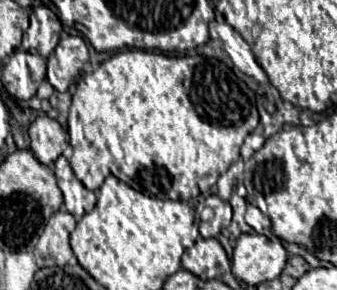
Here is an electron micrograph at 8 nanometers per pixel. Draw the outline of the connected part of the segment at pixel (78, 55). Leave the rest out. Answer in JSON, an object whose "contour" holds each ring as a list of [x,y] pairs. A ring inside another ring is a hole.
{"contour":[[[62,31],[60,38],[61,42],[47,59],[47,79],[55,90],[65,92],[83,70],[83,64],[89,62],[89,52],[81,36]]]}

